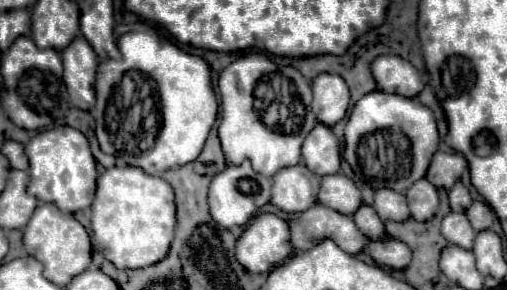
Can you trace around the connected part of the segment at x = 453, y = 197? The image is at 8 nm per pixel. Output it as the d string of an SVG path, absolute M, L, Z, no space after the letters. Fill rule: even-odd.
M461 180L449 190L449 204L453 212L465 212L471 206L471 194Z

